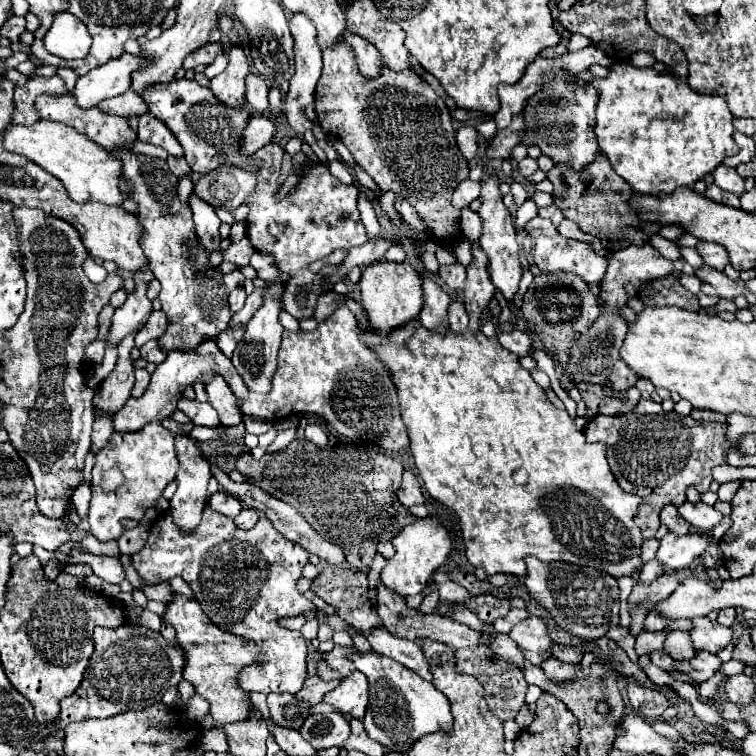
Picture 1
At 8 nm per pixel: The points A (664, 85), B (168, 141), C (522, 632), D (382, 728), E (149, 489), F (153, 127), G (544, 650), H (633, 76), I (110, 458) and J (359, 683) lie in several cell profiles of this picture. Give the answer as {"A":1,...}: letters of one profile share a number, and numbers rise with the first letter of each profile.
{"A":1,"B":2,"C":3,"D":4,"E":5,"F":2,"G":3,"H":1,"I":5,"J":6}

